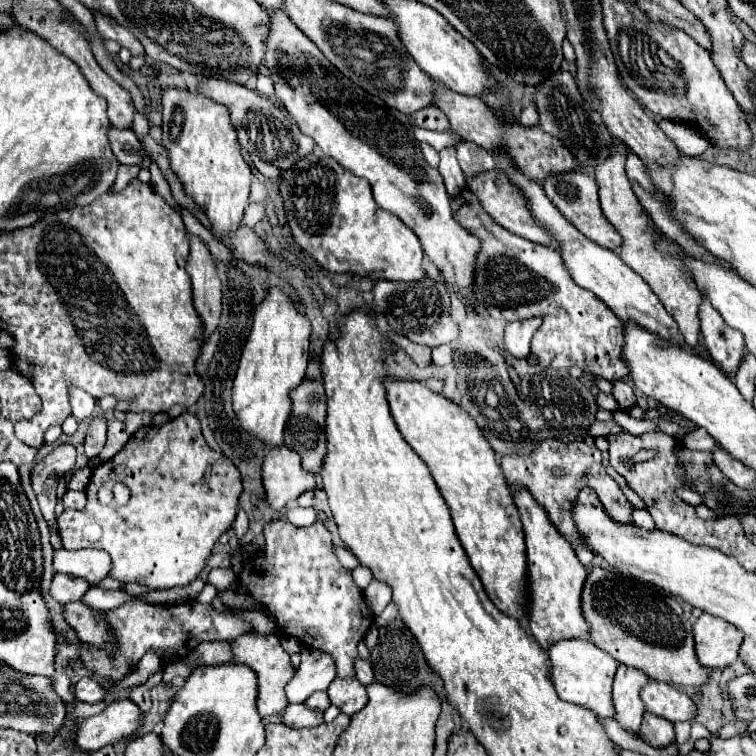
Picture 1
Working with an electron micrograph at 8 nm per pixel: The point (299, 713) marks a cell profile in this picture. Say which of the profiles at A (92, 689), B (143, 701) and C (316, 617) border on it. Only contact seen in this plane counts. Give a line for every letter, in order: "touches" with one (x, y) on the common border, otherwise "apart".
A: apart
B: apart
C: apart

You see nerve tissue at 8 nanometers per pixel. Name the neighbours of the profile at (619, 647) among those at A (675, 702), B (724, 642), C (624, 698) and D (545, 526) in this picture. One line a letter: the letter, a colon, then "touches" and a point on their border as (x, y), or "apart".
A: touches (664, 681)
B: touches (694, 649)
C: touches (636, 668)
D: touches (580, 604)

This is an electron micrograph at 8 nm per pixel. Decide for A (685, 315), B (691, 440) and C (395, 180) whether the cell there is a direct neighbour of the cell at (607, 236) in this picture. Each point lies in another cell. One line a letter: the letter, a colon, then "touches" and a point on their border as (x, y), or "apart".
A: touches (603, 213)
B: apart
C: apart

